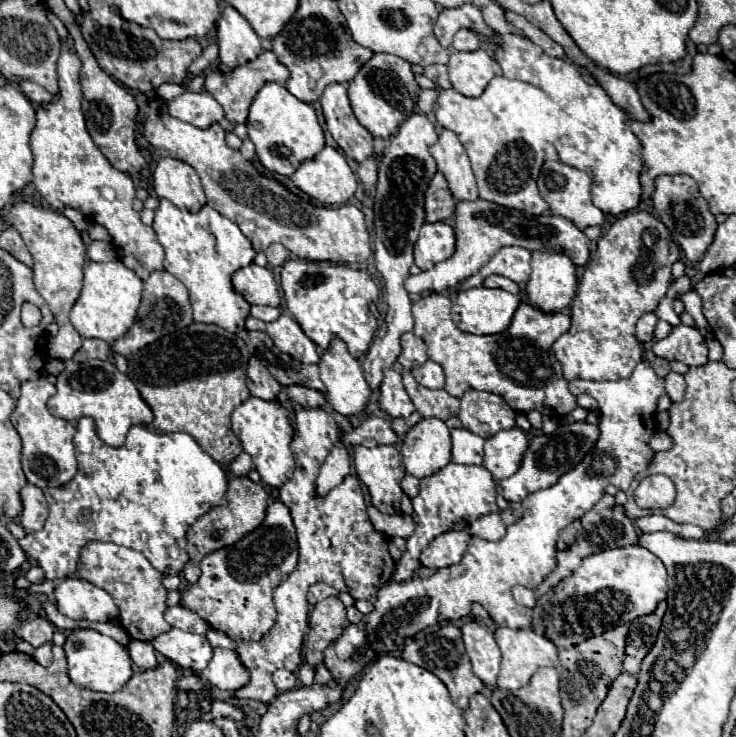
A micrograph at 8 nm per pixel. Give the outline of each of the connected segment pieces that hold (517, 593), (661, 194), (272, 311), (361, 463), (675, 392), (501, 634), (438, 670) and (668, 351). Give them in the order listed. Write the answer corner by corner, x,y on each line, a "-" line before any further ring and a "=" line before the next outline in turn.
516,586
516,588
512,590
512,594
514,594
514,600
516,600
518,604
522,604
522,606
532,606
532,604
534,604
534,590
530,590
530,588
=
658,176
656,178
656,192
652,196
654,212
660,216
664,226
670,230
674,242
684,252
684,258
688,262
700,262
708,250
708,246
714,240
716,232
716,220
710,214
706,200
700,196
698,184
690,176
=
252,306
252,316
262,322
274,322
280,316
280,310
272,306
=
395,445
356,446
354,468
370,492
372,506
382,514
400,514
400,480
404,478
404,470
400,466
398,448
=
670,372
666,378
666,394
670,396
672,402
680,402
684,398
684,390
686,390
686,382
684,382
684,376
682,374
676,374
676,372
=
498,628
494,632
494,638
500,646
502,652
502,666
500,666
500,674
498,674
498,688
506,688
506,690
518,690
522,686
526,686
532,678
532,674
542,668
542,666
558,666
558,650
556,646
546,638
536,634
534,630
510,630
510,628
=
446,626
446,634
440,632
440,628
438,628
438,630
428,630
426,634
420,632
414,638
408,638
404,652
402,652
402,658
406,662
412,662
412,664
436,674
446,684
446,688
452,696
452,702
462,710
468,708
468,700
472,694
484,692
484,684
480,678
474,676
472,666
470,666
470,658
464,652
462,636
460,636
458,628
454,628
454,626
=
674,326
672,332
654,342
654,354
666,360
678,360
686,366
702,366
708,362
708,348
704,336
694,326

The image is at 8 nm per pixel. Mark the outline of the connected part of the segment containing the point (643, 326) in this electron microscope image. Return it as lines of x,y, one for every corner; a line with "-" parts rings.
644,314
640,320
638,320
638,324
636,324
636,340
640,342
640,344
644,344
644,342
650,342
652,338
654,338
654,326
656,326
656,322
658,322
658,318
656,318
656,314

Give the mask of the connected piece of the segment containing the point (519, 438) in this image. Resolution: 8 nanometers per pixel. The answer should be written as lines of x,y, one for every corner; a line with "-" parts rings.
520,428
500,430
484,444
484,468
496,482
508,478
518,470
526,448
528,440

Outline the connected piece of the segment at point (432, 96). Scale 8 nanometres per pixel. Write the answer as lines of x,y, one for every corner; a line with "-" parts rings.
428,88
428,90
422,90
420,96
418,96
418,108
422,114
428,114
432,108
434,108
434,102
438,98
438,90
436,88

